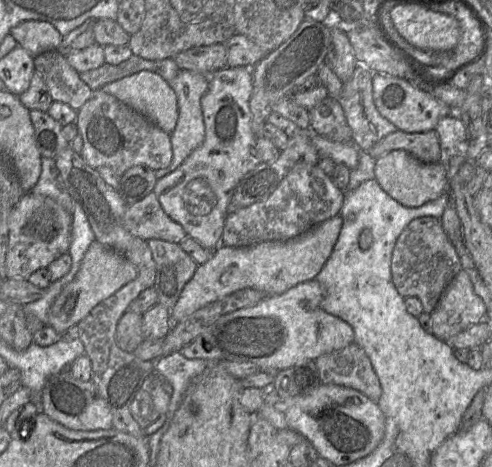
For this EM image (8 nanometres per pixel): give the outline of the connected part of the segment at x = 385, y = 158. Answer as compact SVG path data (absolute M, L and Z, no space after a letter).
M405 150L391 151L376 160L375 178L381 188L401 205L409 208L417 208L437 200L443 195L449 196L449 182L442 164L424 163Z

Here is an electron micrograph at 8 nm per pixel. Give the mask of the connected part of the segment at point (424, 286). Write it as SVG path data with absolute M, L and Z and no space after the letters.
M438 218L413 220L396 241L391 260L392 281L402 297L416 297L421 301L423 313L434 311L444 290L461 270L460 258Z

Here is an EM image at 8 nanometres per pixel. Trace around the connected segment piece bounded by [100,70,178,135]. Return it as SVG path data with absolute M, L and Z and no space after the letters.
M146 70L140 71L105 84L100 89L144 116L167 134L171 135L174 131L178 119L177 97L169 82L158 74Z

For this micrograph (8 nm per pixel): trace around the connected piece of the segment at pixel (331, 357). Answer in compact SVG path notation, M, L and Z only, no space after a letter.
M355 342L314 360L321 384L352 388L378 402L382 394L379 378L365 351Z

